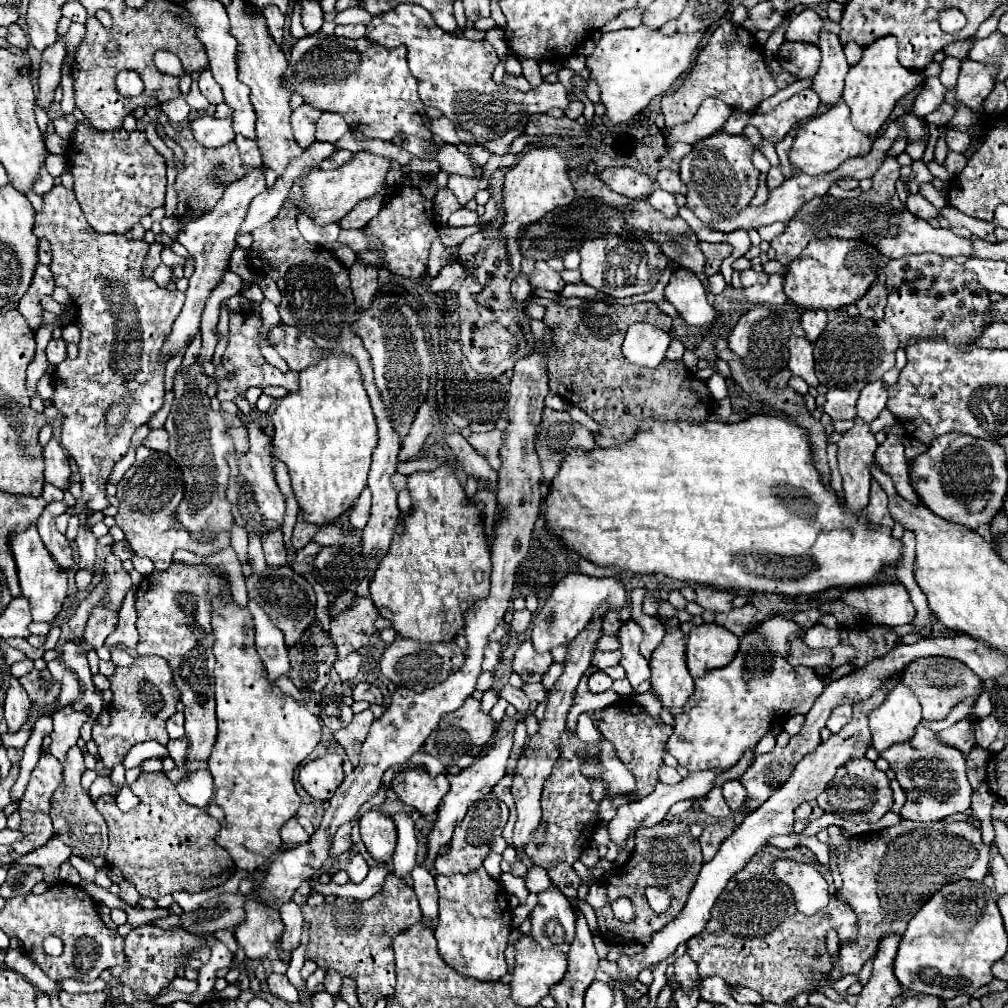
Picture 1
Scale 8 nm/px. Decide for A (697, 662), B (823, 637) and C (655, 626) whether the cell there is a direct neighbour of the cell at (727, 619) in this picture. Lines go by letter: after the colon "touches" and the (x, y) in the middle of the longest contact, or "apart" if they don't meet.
A: touches (726, 629)
B: apart
C: apart

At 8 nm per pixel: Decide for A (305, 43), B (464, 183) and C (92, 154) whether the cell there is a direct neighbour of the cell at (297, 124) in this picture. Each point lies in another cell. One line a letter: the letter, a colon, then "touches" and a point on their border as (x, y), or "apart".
A: touches (313, 107)
B: apart
C: apart

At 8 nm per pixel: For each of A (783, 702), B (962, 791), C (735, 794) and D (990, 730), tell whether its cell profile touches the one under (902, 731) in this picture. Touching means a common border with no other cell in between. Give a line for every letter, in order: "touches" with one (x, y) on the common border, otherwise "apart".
A: apart
B: touches (902, 743)
C: apart
D: apart

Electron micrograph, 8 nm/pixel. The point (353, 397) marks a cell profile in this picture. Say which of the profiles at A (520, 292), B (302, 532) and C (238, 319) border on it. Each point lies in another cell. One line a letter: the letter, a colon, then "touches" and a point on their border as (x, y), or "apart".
A: apart
B: touches (309, 522)
C: touches (299, 385)

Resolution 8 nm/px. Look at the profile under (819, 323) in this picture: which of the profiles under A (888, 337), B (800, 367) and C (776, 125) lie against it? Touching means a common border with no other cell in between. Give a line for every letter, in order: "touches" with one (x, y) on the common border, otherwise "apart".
A: touches (822, 332)
B: touches (808, 340)
C: apart

